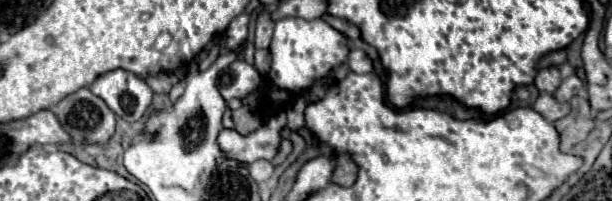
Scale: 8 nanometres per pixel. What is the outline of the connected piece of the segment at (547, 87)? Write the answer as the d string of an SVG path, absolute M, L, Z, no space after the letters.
M549 67L549 69L541 69L535 77L535 87L541 93L553 93L561 83L561 73L559 67Z

